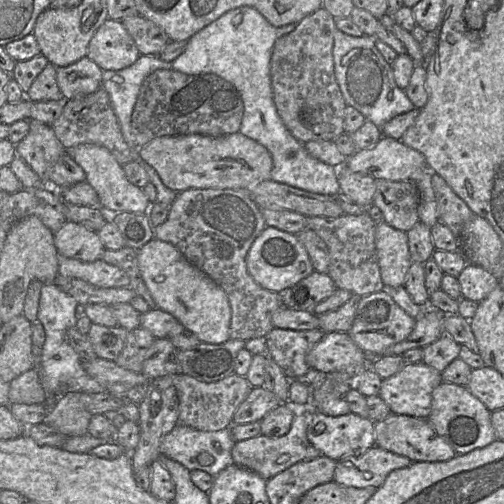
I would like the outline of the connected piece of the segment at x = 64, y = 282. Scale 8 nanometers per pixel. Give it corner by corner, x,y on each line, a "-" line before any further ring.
57,274
54,284
83,306
88,304
110,306
117,303
129,303
136,296
131,287
100,288
82,279
64,277
60,274

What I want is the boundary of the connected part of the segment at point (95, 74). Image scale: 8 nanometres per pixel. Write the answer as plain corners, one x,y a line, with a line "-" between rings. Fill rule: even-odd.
87,56
68,66
56,67
56,80
63,99
94,93
101,87
102,71

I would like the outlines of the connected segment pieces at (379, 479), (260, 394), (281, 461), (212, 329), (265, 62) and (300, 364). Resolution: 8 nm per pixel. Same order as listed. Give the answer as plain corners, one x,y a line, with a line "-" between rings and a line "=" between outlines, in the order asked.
374,445
361,456
345,457
337,461
333,481
349,487
378,488
390,472
412,463
408,457
=
254,387
233,415
233,425
260,422
261,419
282,402
264,387
=
305,408
295,410
295,416
290,430
281,437
268,437
262,434
243,441
236,442
231,449
233,464
257,473
265,480
269,480
290,466
305,460
311,460
321,455
307,438
307,427
311,420
311,413
=
153,238
138,251
138,265
141,278
143,279
146,287
148,288
152,298
156,303
156,309
161,309
175,317
186,330
194,333
201,343
221,344
230,339
231,307
226,293
208,275
206,275
203,271
186,260
186,258
180,253
177,248
168,242
=
241,6
227,11
194,34
188,40
184,52
174,60
156,63
154,66
158,66
158,68
170,68
170,70
188,75
203,73
216,74
232,83
240,92
244,104
244,114
239,132
265,146
270,152
273,160
270,179
309,192
334,195
341,192
338,182
339,168
335,168
312,157
306,151
303,143
297,140
282,122
273,100
270,77
272,49
276,39
295,30
297,24
298,23
290,23
281,27
275,27
255,8
=
273,328
266,336
267,352
289,380
306,375
311,369
306,362
308,352
323,338
324,332

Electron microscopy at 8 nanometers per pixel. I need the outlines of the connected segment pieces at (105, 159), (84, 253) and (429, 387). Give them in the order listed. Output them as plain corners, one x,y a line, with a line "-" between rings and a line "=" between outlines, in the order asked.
80,144
67,151
84,170
86,182
94,188
99,198
100,207
108,215
117,212
148,213
153,202
148,200
142,188
127,180
122,166
106,148
94,144
=
72,221
54,233
54,244
59,255
83,262
101,259
105,250
97,232
=
405,364
393,376
382,380
379,397
393,414
427,419
433,391
441,382
441,372
427,364

